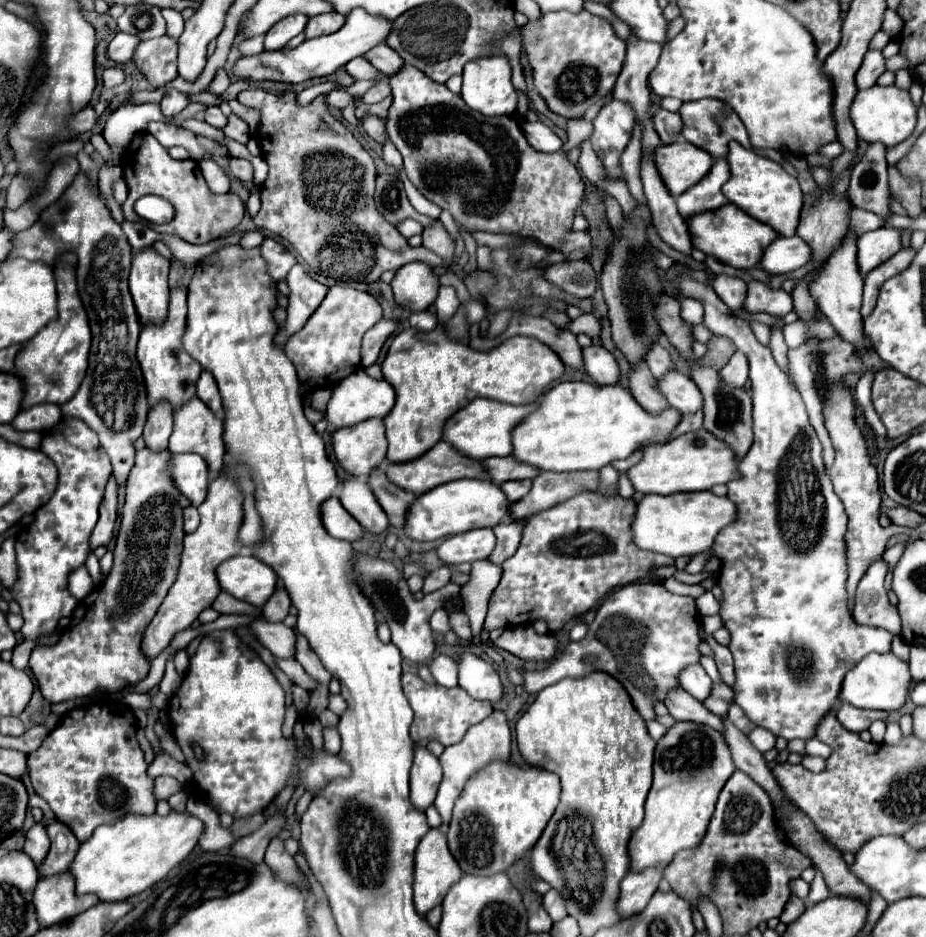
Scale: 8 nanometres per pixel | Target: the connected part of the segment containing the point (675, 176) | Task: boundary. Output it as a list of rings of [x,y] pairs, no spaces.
[[[675,141],[655,149],[655,165],[669,193],[681,195],[709,171],[713,159],[709,153],[687,141]]]

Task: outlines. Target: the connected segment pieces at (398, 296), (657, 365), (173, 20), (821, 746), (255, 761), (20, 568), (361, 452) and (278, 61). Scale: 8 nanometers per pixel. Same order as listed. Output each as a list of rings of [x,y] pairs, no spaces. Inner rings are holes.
[[[407,263],[395,273],[391,287],[393,287],[395,303],[401,309],[417,313],[417,311],[425,311],[433,305],[439,283],[429,265]]]
[[[657,343],[647,351],[647,357],[645,357],[645,359],[647,359],[647,365],[649,365],[651,373],[653,373],[657,379],[665,377],[665,373],[669,373],[669,371],[675,369],[669,353],[667,353],[661,345],[657,345]]]
[[[162,8],[161,13],[166,21],[167,33],[179,37],[184,30],[184,19],[180,12],[172,8]]]
[[[815,737],[807,741],[807,747],[805,747],[805,749],[807,749],[809,755],[821,755],[823,759],[827,759],[829,753],[831,753],[831,749],[829,749],[825,743],[819,743]]]
[[[235,629],[217,631],[215,635],[201,639],[181,687],[169,701],[167,717],[173,735],[177,725],[175,739],[187,757],[195,785],[199,791],[209,795],[215,805],[219,805],[219,813],[231,813],[235,819],[253,815],[255,811],[265,809],[271,799],[287,785],[297,747],[293,739],[285,739],[281,735],[281,725],[285,719],[285,691],[275,679],[273,671],[247,643],[239,639]],[[191,741],[201,745],[203,759],[197,759],[191,751]]]
[[[63,417],[57,427],[49,429],[43,435],[41,451],[55,463],[59,485],[49,503],[35,511],[35,519],[25,531],[25,541],[15,541],[17,581],[9,587],[25,619],[21,633],[31,639],[57,629],[59,619],[73,615],[77,607],[77,599],[67,591],[67,579],[89,555],[89,535],[99,519],[99,505],[111,475],[111,463],[99,445],[97,433],[77,417]]]
[[[373,417],[333,433],[333,451],[339,465],[355,475],[369,477],[387,459],[387,439],[383,419]]]
[[[353,9],[347,15],[345,25],[331,35],[321,35],[317,39],[305,39],[301,45],[293,49],[281,51],[261,51],[257,55],[243,55],[233,65],[233,75],[237,79],[251,79],[251,81],[281,81],[281,83],[303,83],[315,77],[325,77],[335,73],[341,65],[351,61],[357,55],[367,53],[375,45],[383,43],[391,31],[391,23],[365,13],[365,9]]]

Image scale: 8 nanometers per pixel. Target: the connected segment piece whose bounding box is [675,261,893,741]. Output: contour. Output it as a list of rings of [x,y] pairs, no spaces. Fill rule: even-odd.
[[[677,261],[675,263],[677,267],[677,273],[679,273],[679,289],[682,293],[689,298],[699,299],[702,304],[705,305],[705,313],[703,318],[703,324],[707,325],[715,335],[725,335],[729,339],[733,339],[733,343],[737,345],[737,349],[741,349],[747,357],[749,357],[749,381],[751,381],[751,395],[753,395],[753,445],[749,449],[749,453],[741,459],[741,479],[737,481],[729,481],[727,483],[727,497],[737,505],[737,517],[731,525],[727,525],[715,539],[713,543],[713,555],[717,559],[721,559],[721,577],[719,577],[719,587],[723,589],[723,603],[721,603],[721,619],[725,621],[725,627],[729,629],[731,633],[731,643],[729,643],[729,651],[733,653],[733,659],[735,659],[735,685],[733,685],[733,691],[735,691],[735,703],[745,711],[745,715],[759,727],[765,727],[769,729],[773,735],[781,735],[785,737],[787,741],[795,739],[795,737],[801,737],[801,739],[809,739],[813,737],[815,733],[815,727],[817,723],[821,721],[821,717],[833,709],[837,705],[837,695],[839,695],[839,689],[841,689],[841,681],[845,677],[845,673],[857,665],[857,661],[861,661],[865,655],[869,655],[871,651],[875,653],[889,653],[891,651],[891,641],[893,641],[893,635],[881,627],[869,627],[869,625],[857,625],[849,613],[849,607],[847,607],[847,589],[845,589],[845,581],[847,581],[847,557],[845,557],[845,531],[847,531],[847,515],[845,515],[845,509],[839,501],[839,497],[835,495],[833,491],[833,485],[829,481],[829,475],[823,467],[823,459],[821,459],[821,443],[807,419],[807,411],[805,411],[805,405],[803,405],[803,399],[799,395],[799,391],[791,385],[791,381],[787,379],[787,375],[775,365],[773,361],[773,355],[771,355],[771,349],[763,347],[747,321],[735,317],[731,313],[731,309],[717,297],[717,293],[713,293],[713,287],[707,285],[707,283],[701,283],[701,281],[695,281],[687,269],[689,265],[683,263],[683,261]],[[805,545],[815,545],[811,547],[809,551],[799,551],[803,549]]]

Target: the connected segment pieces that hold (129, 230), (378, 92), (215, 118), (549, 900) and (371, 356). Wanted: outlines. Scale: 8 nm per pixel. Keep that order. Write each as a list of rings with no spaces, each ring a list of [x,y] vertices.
[[[123,221],[121,223],[121,229],[123,233],[127,235],[133,251],[139,251],[143,247],[149,247],[153,245],[157,239],[159,239],[159,233],[155,233],[153,229],[149,229],[147,225],[143,223],[135,223],[135,221]]]
[[[383,81],[383,83],[375,83],[365,95],[363,95],[363,101],[365,103],[379,103],[383,101],[385,97],[391,95],[391,89],[389,89],[389,83]]]
[[[207,107],[207,109],[205,109],[205,121],[207,121],[209,125],[221,129],[221,127],[225,127],[227,117],[221,113],[219,107]]]
[[[551,889],[543,895],[543,905],[553,921],[561,921],[567,915],[565,897],[561,897],[561,893],[557,893],[557,889]]]
[[[381,319],[373,329],[369,329],[363,337],[363,343],[361,343],[361,367],[367,369],[371,367],[377,357],[379,357],[379,351],[385,343],[385,339],[397,329],[397,323],[395,321],[389,321],[389,319]]]

